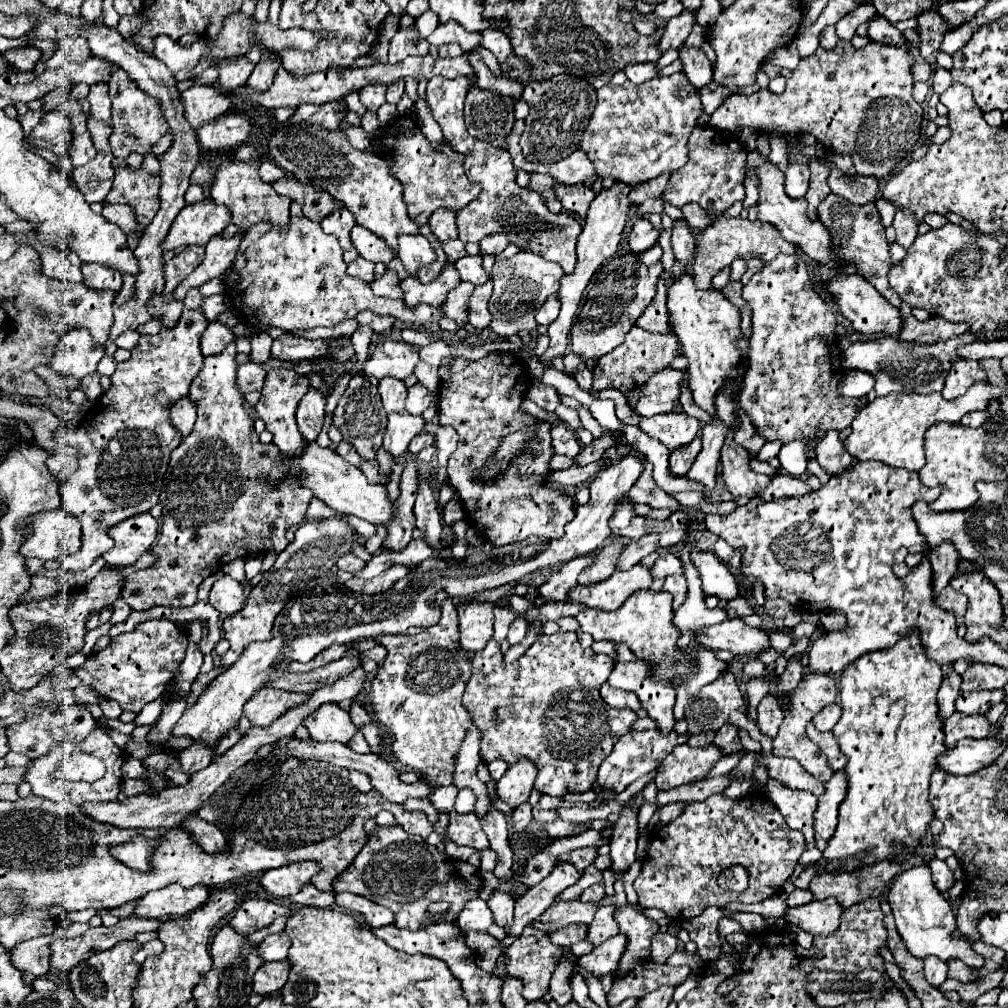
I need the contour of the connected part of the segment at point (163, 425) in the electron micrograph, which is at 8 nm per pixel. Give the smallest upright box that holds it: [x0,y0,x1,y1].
[57,310,207,570]

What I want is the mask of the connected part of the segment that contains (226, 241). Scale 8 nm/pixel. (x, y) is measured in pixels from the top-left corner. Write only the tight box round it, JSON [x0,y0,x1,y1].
[173,232,245,300]

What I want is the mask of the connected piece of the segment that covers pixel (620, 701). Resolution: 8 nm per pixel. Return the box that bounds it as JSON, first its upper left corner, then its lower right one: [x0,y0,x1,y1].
[601,684,641,712]

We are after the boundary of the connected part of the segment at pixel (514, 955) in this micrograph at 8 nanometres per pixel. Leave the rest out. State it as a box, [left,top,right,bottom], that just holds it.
[505,926,561,1000]

